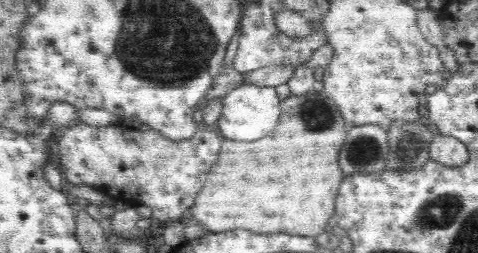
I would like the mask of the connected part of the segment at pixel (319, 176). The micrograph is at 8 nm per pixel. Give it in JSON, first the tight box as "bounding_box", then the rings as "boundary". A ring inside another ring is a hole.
{"bounding_box":[191,90,348,236],"boundary":[[[311,90],[302,95],[289,95],[280,102],[283,112],[275,128],[261,140],[237,142],[225,139],[218,160],[208,171],[203,190],[197,193],[191,216],[209,232],[227,232],[245,228],[255,234],[291,232],[301,236],[317,236],[335,214],[335,199],[345,178],[339,170],[339,151],[348,127],[336,104],[327,96]]]}

